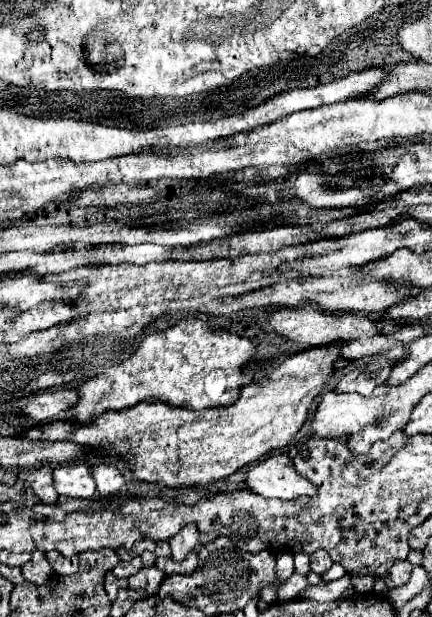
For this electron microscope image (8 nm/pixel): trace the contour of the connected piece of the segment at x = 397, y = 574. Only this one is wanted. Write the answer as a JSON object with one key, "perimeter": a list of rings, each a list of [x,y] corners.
{"perimeter":[[[400,561],[396,567],[392,567],[392,569],[390,569],[390,577],[392,577],[394,585],[396,585],[396,587],[406,585],[408,579],[410,579],[410,571],[412,571],[412,563],[410,563],[410,561],[408,561],[408,565],[402,565],[402,561]]]}

